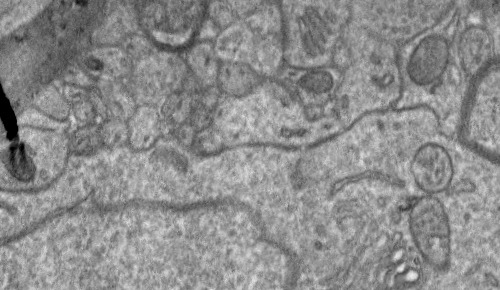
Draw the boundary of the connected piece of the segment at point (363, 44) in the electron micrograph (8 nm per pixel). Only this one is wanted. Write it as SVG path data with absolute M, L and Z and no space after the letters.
M350 20L342 29L341 39L350 50L351 62L343 71L334 98L337 101L338 117L347 129L368 112L391 108L401 96L402 78L398 66L398 45L402 44L382 40Z

